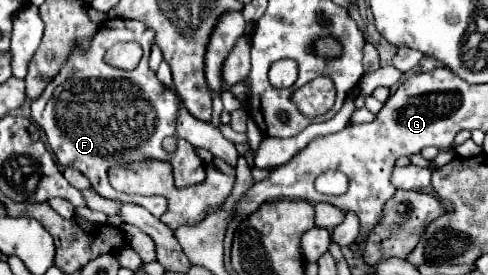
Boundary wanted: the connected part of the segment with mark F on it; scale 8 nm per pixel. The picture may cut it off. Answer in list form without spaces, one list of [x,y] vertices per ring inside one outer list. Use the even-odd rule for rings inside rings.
[[[106,20],[104,28],[96,32],[90,50],[78,50],[68,58],[64,72],[70,72],[70,76],[64,80],[64,84],[56,88],[54,96],[44,106],[44,122],[40,122],[40,126],[48,136],[48,144],[56,160],[62,166],[74,166],[76,170],[80,170],[92,182],[92,188],[100,196],[144,206],[160,218],[168,206],[164,196],[146,198],[118,192],[112,186],[108,186],[108,170],[124,162],[142,162],[148,158],[164,160],[172,164],[174,186],[184,188],[190,184],[204,182],[206,164],[198,158],[196,148],[182,138],[178,140],[178,150],[174,154],[166,154],[162,150],[162,140],[166,136],[176,134],[180,98],[172,88],[164,86],[156,78],[156,72],[148,68],[148,56],[154,38],[146,32],[152,30],[148,30],[148,26],[142,22],[136,24],[136,20]],[[116,42],[138,42],[144,48],[144,56],[136,70],[124,72],[108,66],[102,60],[104,52]]]

